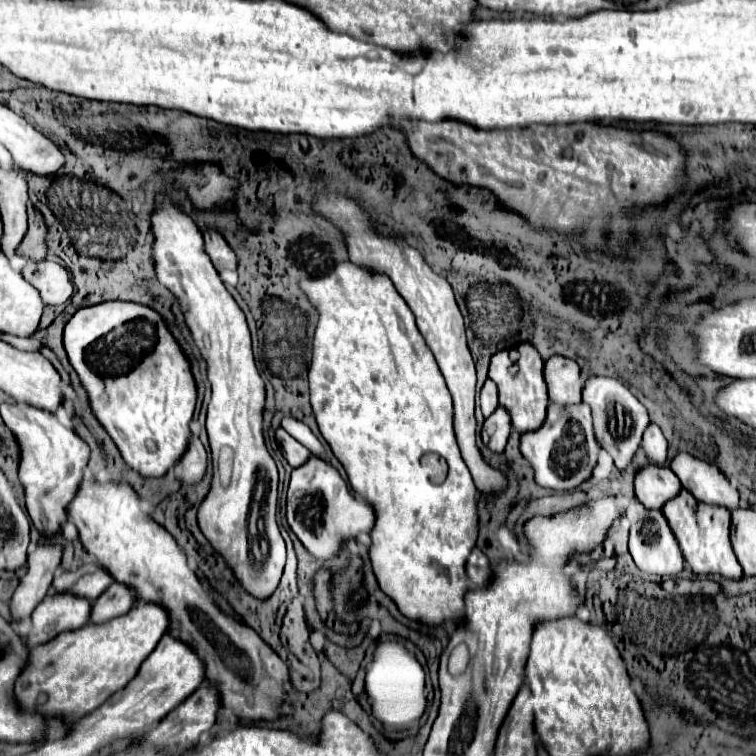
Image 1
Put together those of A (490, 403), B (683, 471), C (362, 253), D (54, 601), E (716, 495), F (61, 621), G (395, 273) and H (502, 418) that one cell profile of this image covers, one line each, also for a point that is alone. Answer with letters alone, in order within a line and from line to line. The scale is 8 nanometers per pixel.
A
B E
C G
D F
H

